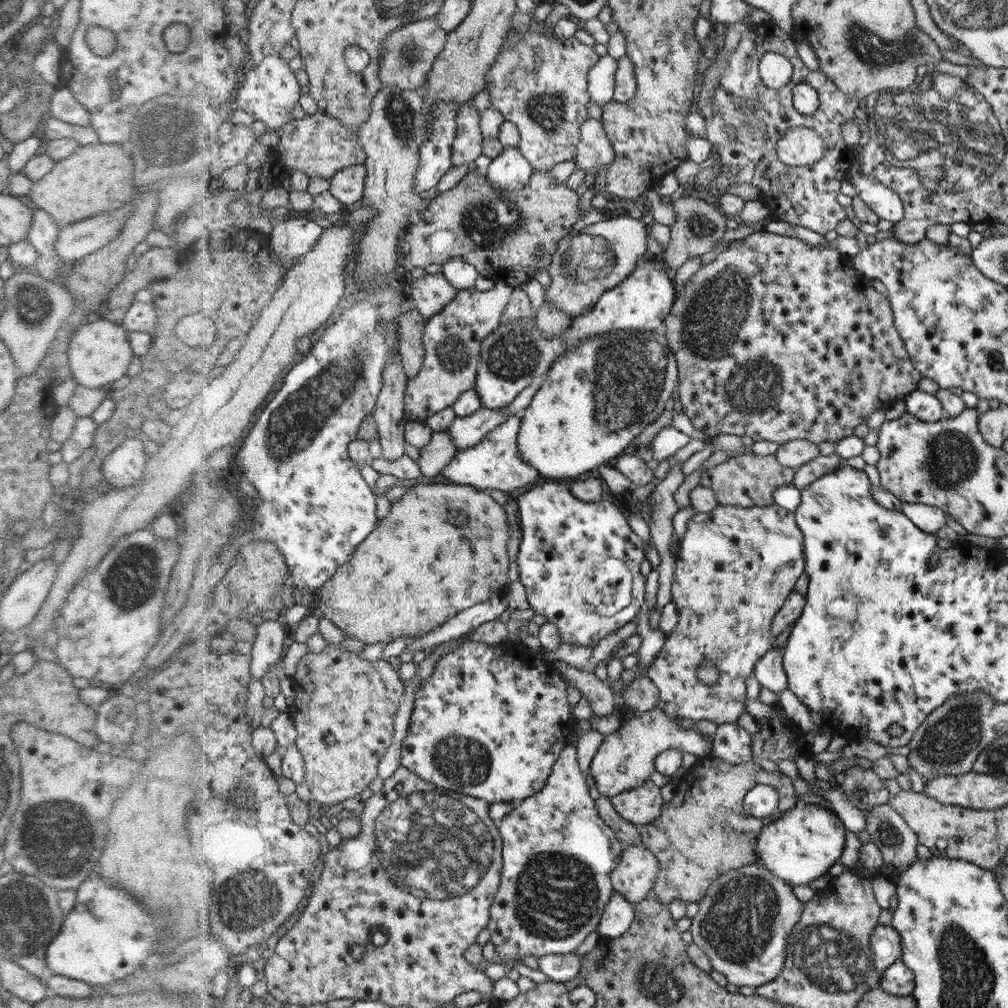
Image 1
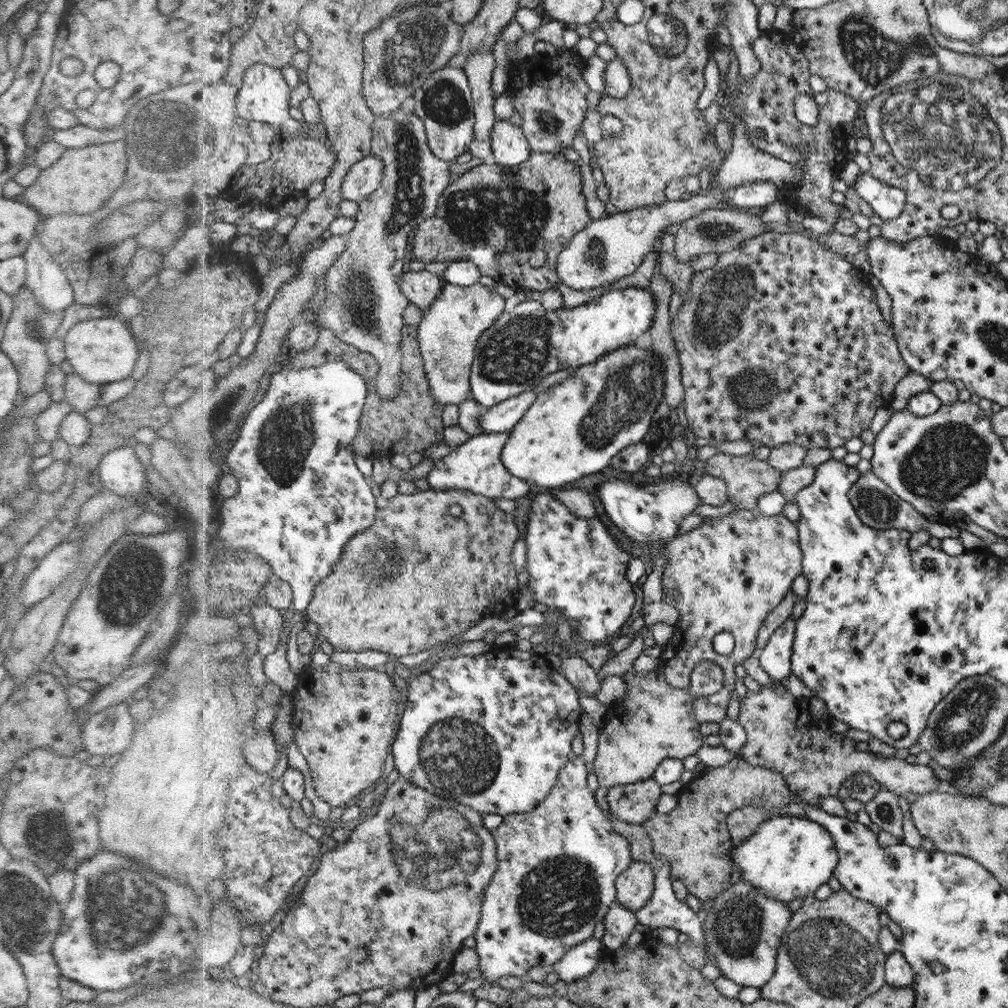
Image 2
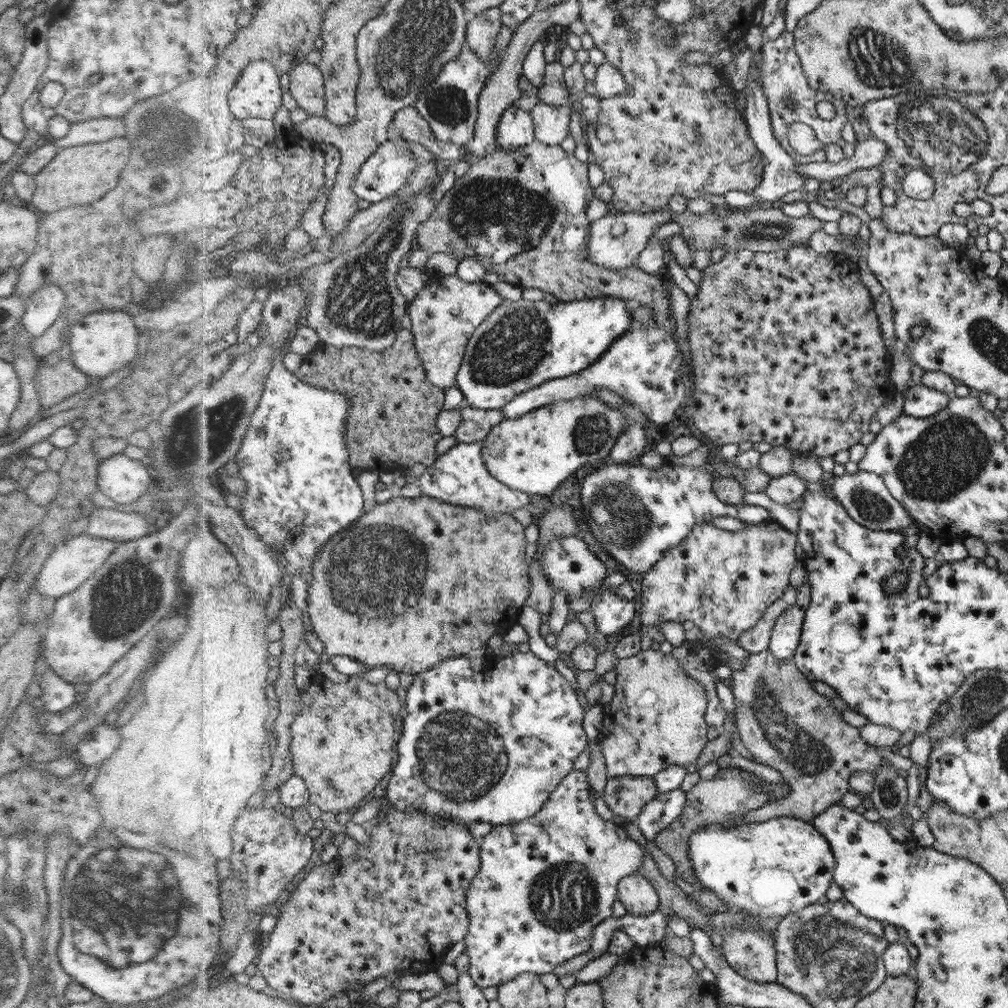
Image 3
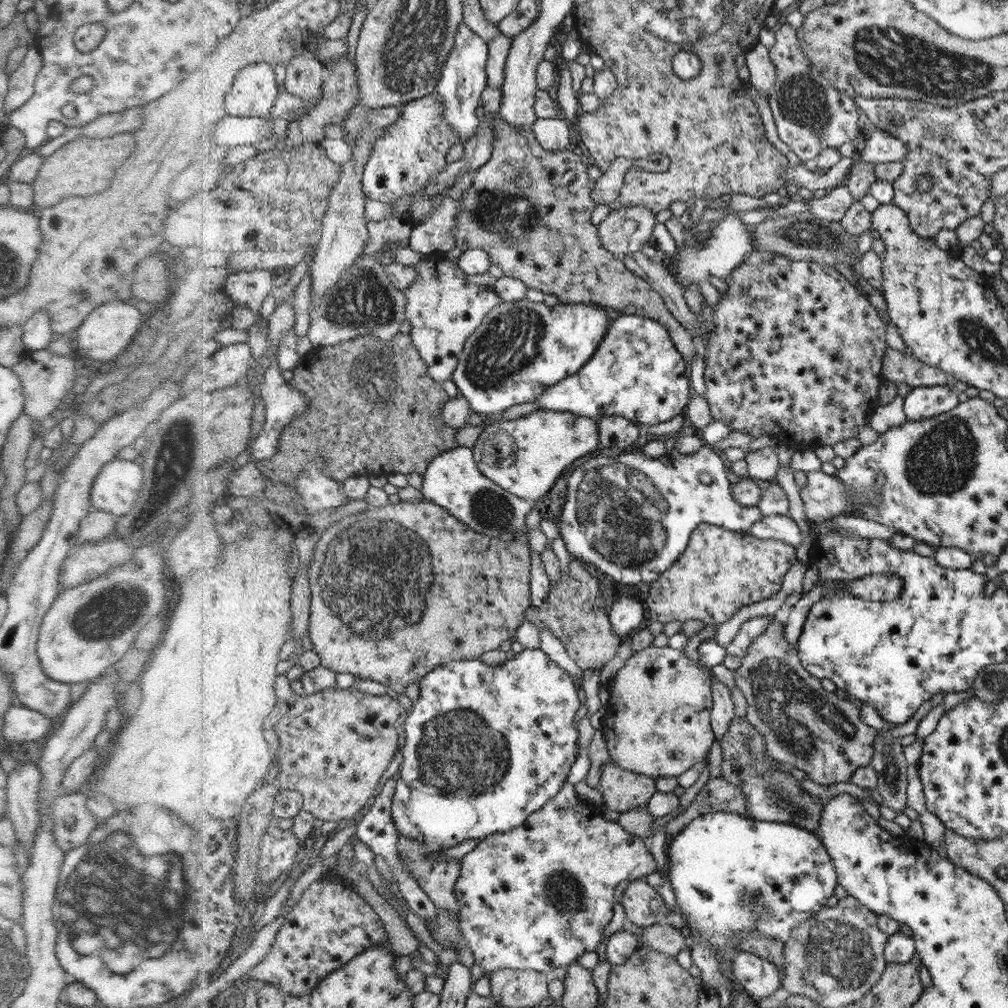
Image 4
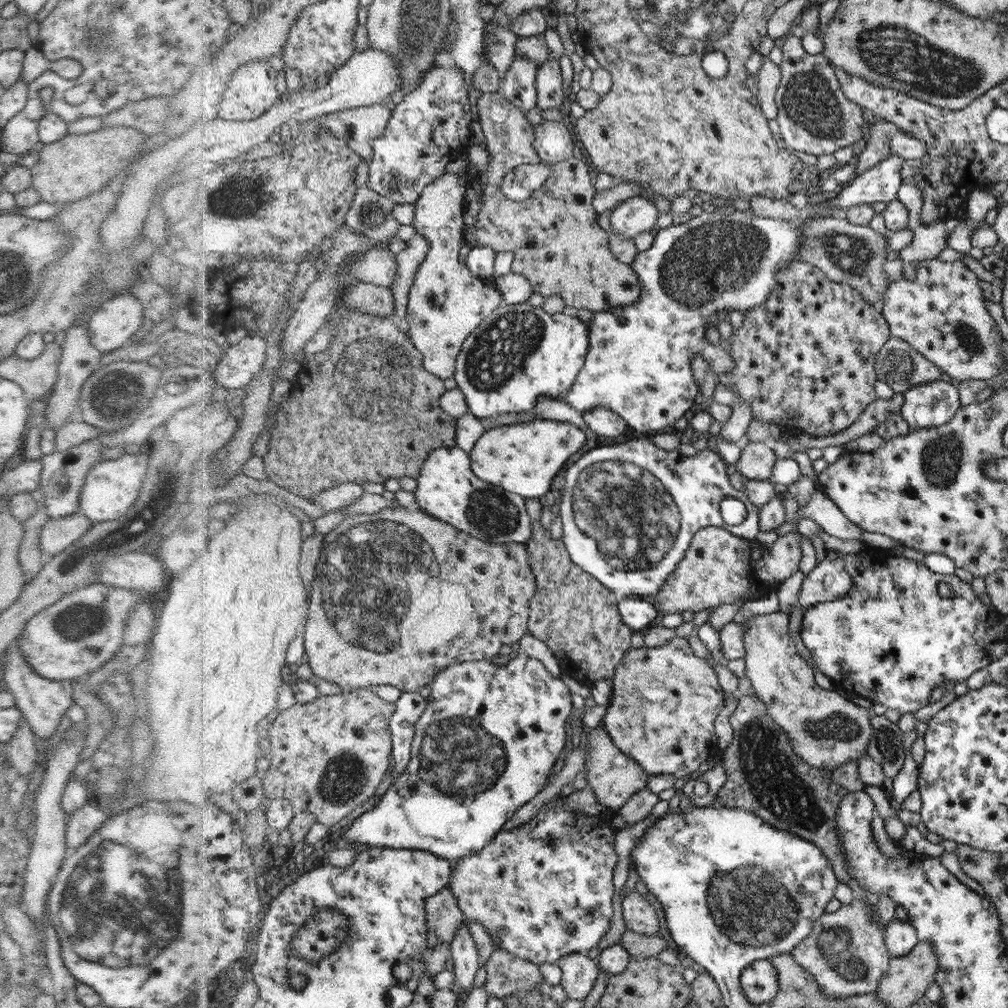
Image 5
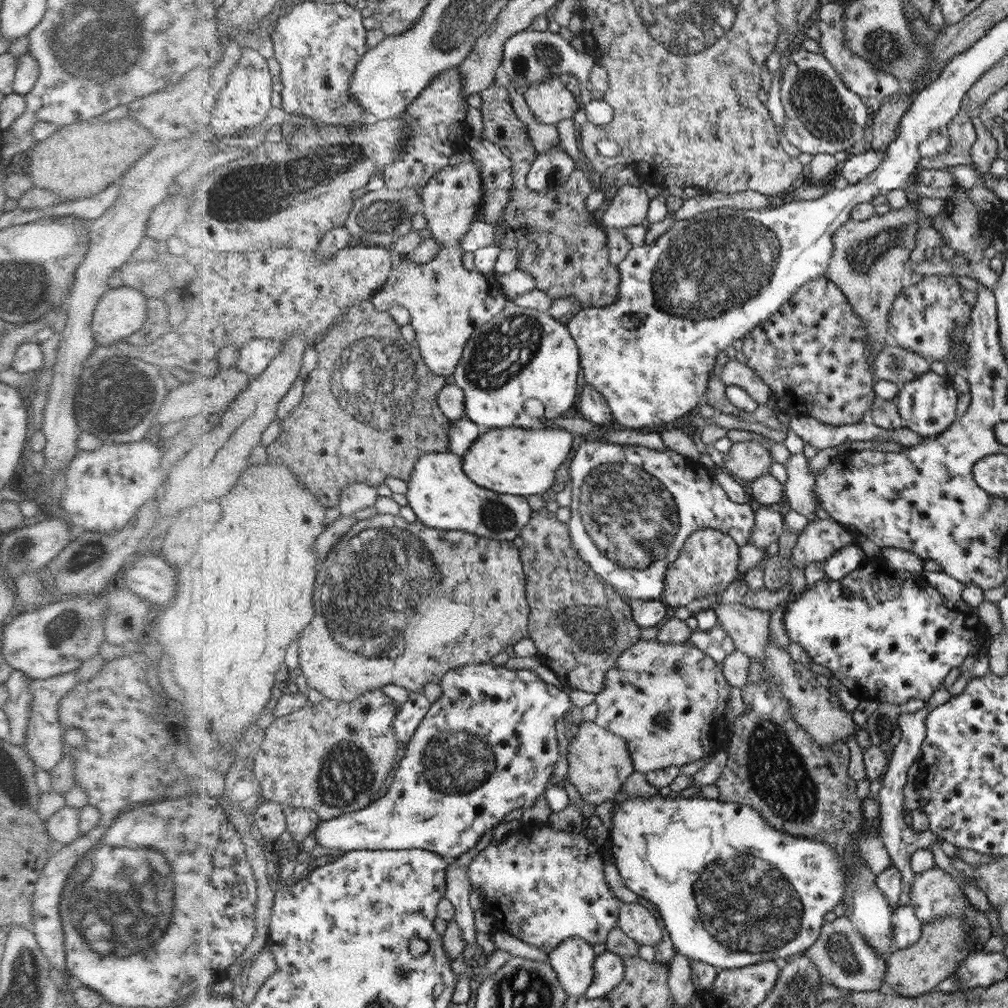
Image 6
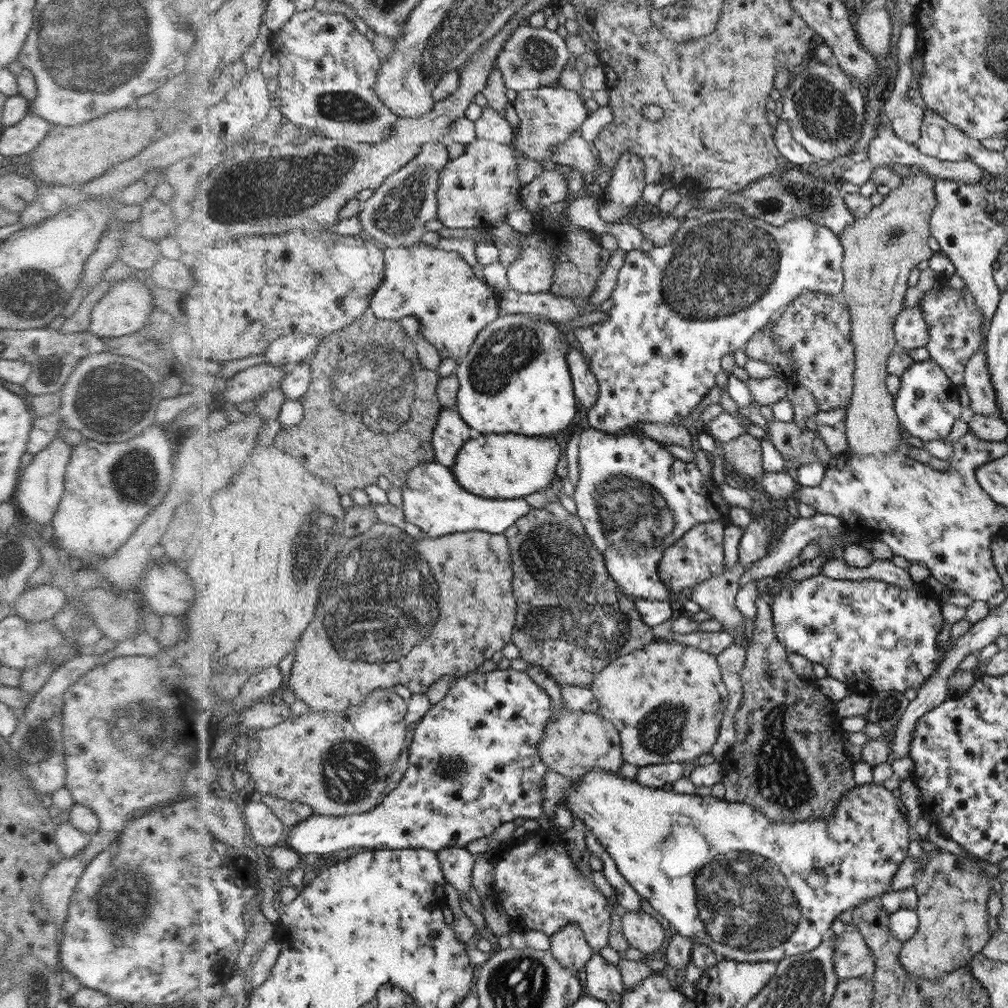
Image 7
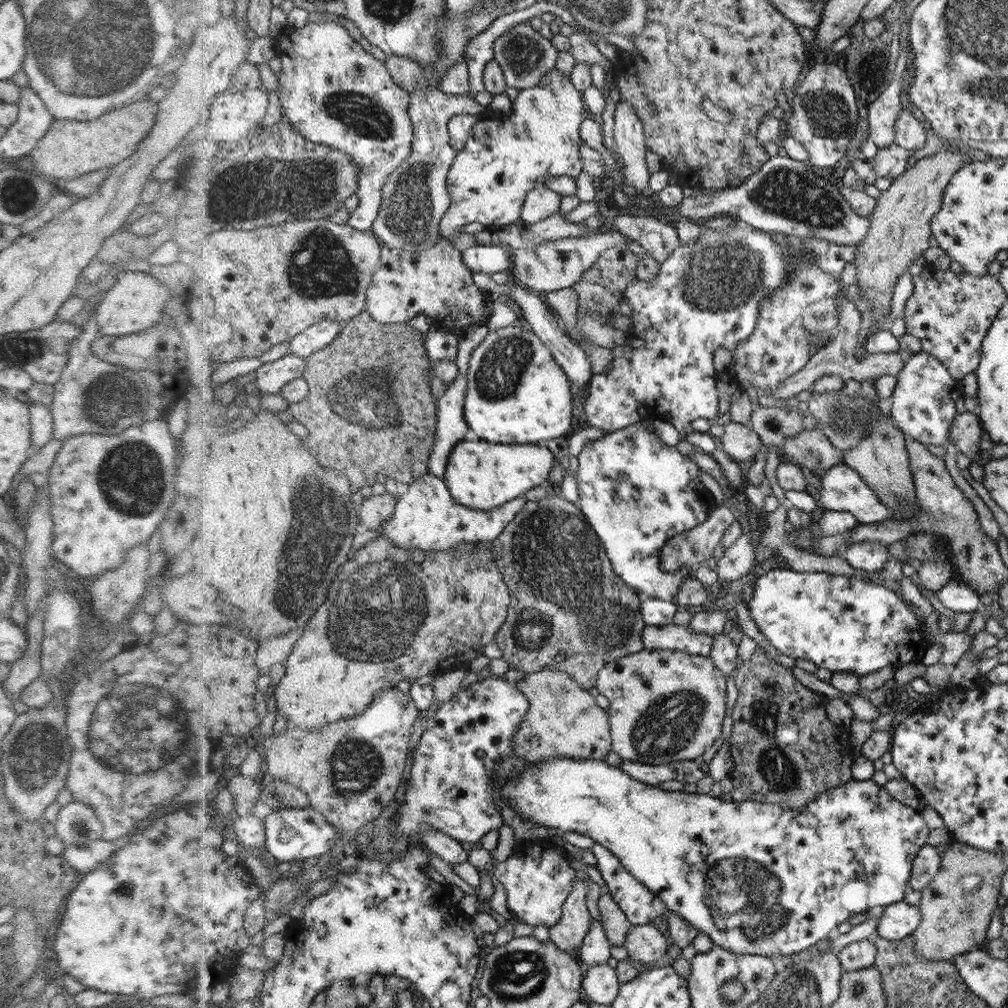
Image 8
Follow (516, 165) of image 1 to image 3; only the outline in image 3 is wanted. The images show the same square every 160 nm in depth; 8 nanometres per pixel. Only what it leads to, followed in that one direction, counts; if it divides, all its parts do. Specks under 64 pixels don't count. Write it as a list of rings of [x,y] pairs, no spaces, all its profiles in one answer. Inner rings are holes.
[[[510,105],[497,124],[496,148],[516,152],[518,147],[532,143],[536,138],[536,125],[530,111]]]

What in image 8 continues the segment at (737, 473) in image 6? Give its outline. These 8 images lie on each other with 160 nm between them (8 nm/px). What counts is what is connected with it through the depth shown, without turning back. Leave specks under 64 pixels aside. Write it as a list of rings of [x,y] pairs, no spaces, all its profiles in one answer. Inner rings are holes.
[[[730,421],[724,425],[725,433],[721,437],[722,450],[728,453],[734,462],[741,465],[753,461],[762,446],[761,439],[751,425]]]

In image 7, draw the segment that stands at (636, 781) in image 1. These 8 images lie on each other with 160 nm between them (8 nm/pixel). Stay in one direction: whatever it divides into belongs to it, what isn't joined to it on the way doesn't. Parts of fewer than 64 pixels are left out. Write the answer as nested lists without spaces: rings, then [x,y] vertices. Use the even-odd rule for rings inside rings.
[[[666,640],[652,641],[646,647],[614,660],[596,677],[591,688],[599,702],[596,713],[617,727],[624,762],[638,767],[683,763],[710,753],[726,710],[726,706],[718,706],[724,704],[725,684],[720,678],[718,663],[716,657],[701,649]]]

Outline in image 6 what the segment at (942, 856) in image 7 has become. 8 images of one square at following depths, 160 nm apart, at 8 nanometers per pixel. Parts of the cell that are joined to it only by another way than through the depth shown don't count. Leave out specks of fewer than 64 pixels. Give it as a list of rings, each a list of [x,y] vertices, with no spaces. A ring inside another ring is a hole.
[[[946,916],[945,919],[923,925],[921,937],[908,948],[895,950],[887,960],[888,970],[884,980],[900,996],[920,996],[937,988],[942,980],[954,974],[960,963],[973,949],[967,922],[962,917]]]

